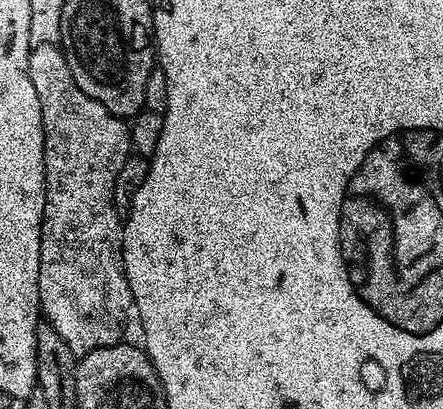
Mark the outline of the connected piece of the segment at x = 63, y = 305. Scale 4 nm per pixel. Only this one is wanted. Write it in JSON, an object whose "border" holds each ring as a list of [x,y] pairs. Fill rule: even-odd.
{"border":[[[35,43],[30,48],[28,57],[28,77],[32,77],[32,86],[36,88],[36,97],[40,97],[40,109],[42,110],[42,132],[44,133],[44,169],[46,170],[46,204],[44,205],[44,217],[42,218],[42,236],[40,237],[40,281],[38,282],[38,292],[40,301],[38,306],[45,322],[51,323],[64,337],[64,345],[72,349],[75,357],[87,355],[90,351],[95,351],[101,347],[110,347],[123,338],[122,326],[126,323],[126,318],[131,318],[132,304],[134,298],[128,285],[126,270],[122,264],[122,225],[123,220],[120,218],[117,209],[114,207],[114,186],[116,185],[116,173],[120,173],[124,161],[130,158],[132,148],[130,146],[130,128],[127,120],[122,119],[119,115],[114,115],[100,101],[88,97],[76,85],[72,77],[72,69],[68,69],[66,55],[61,46],[53,43]]]}

